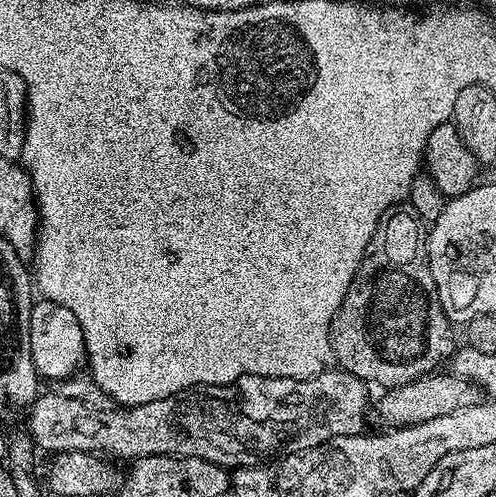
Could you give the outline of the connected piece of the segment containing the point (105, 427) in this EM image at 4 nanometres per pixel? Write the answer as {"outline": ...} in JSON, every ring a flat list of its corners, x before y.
{"outline":[[327,369,311,379,242,375,231,383,188,387,160,401,114,409,118,411,101,411,66,395,42,393,28,408,28,434,34,440,35,448,42,450,43,447,49,453,93,451,95,455,114,461,133,461,149,455,177,455,180,459,212,461,227,469,260,467,281,459,283,455,298,455,301,451,312,449,334,435,363,434,367,430,366,406,372,403,372,395,370,399,366,391,369,391,368,385,360,377,341,369]]}

